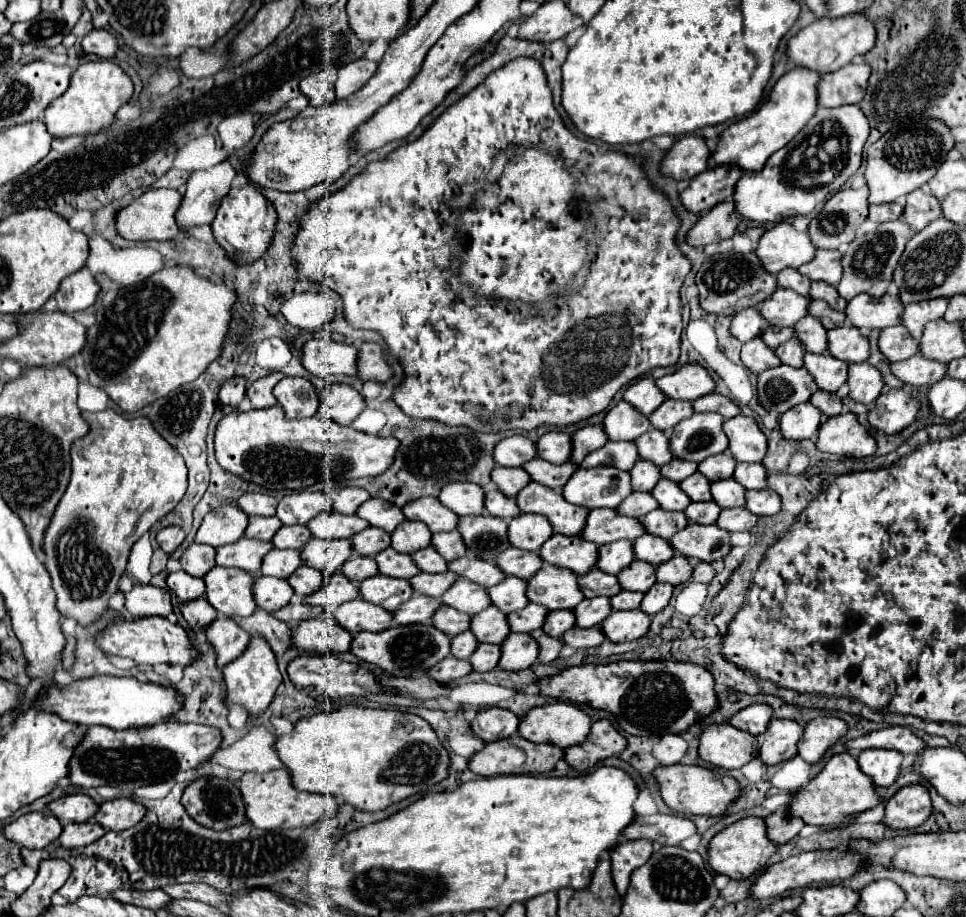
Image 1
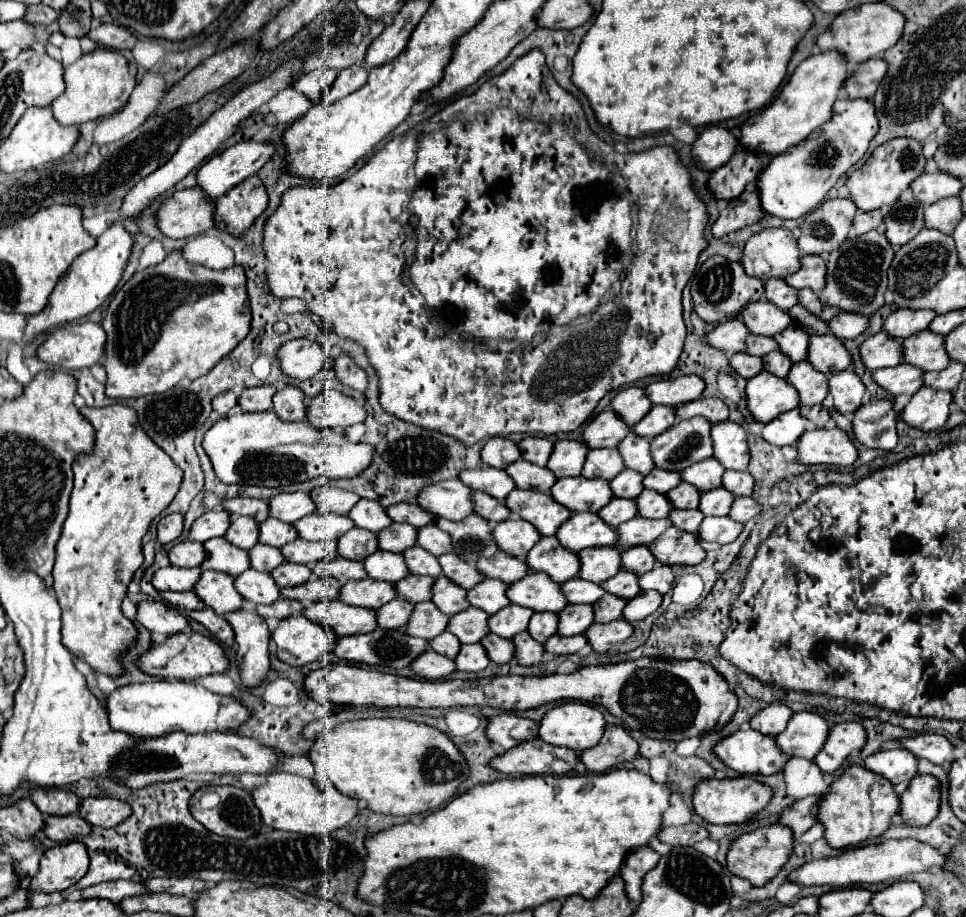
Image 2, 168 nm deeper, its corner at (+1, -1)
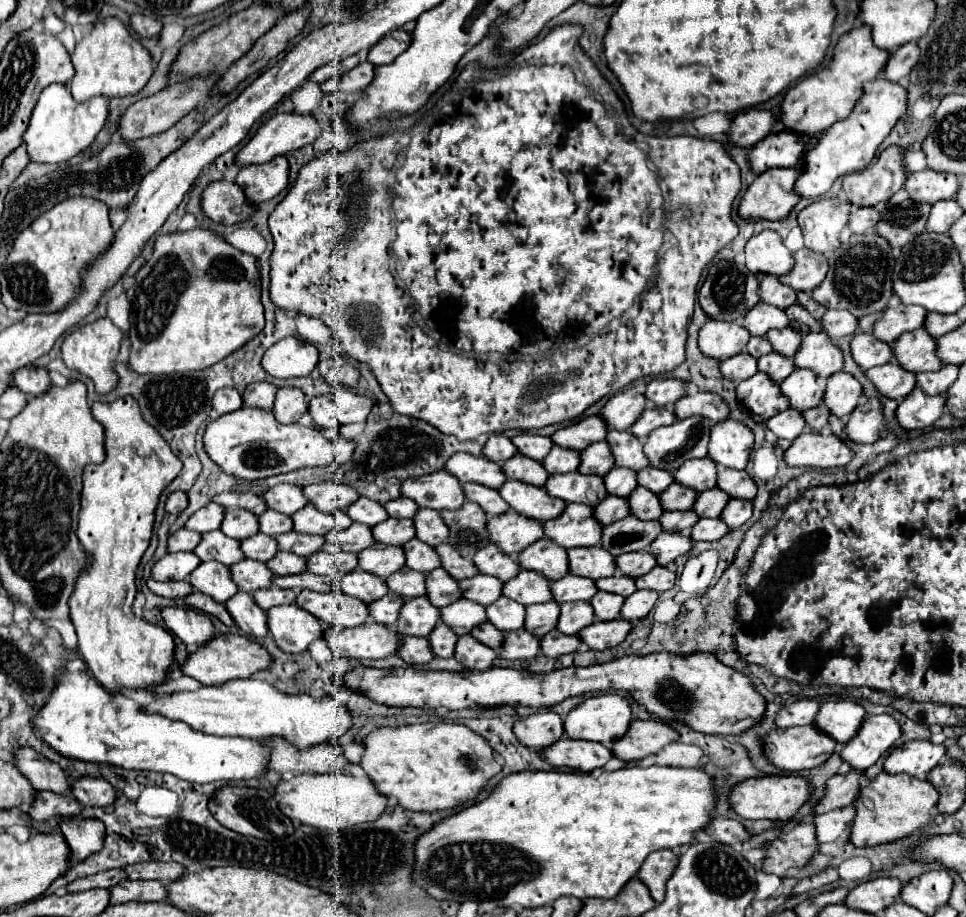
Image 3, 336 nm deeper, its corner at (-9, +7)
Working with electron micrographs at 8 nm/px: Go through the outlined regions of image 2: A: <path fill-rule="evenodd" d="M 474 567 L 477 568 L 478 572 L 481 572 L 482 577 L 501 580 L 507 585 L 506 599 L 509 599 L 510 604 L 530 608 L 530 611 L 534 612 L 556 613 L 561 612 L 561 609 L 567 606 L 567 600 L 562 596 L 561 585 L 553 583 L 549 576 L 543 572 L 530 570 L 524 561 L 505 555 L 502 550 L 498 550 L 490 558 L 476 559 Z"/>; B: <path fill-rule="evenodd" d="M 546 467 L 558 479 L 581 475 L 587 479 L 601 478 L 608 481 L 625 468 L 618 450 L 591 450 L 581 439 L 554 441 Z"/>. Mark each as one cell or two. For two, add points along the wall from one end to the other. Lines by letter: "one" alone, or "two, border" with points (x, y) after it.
A: two, border (530, 570), (522, 578), (507, 585)
B: two, border (589, 448), (580, 471), (581, 474)

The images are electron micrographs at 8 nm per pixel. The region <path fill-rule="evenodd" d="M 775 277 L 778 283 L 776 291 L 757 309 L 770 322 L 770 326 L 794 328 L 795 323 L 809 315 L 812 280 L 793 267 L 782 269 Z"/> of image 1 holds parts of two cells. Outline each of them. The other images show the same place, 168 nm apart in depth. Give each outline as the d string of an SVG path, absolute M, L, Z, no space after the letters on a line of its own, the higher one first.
M786 267L775 276L778 286L797 291L799 295L809 296L812 280L808 276L802 275L793 267Z
M778 286L773 295L759 304L757 309L770 322L770 326L794 328L795 323L809 315L810 305L809 296Z

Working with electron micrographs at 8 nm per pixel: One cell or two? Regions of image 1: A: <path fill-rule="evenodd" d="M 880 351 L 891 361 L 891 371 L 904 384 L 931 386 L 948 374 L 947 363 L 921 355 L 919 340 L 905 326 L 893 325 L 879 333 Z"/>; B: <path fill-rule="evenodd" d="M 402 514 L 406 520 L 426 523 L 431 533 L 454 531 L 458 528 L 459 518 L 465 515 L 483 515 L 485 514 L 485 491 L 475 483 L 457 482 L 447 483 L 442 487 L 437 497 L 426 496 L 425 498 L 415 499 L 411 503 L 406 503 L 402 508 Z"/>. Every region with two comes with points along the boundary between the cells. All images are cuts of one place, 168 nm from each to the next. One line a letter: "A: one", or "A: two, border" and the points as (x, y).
A: two, border (920, 354), (917, 353), (902, 360), (891, 362)
B: two, border (438, 498), (443, 505), (450, 508), (459, 517)

